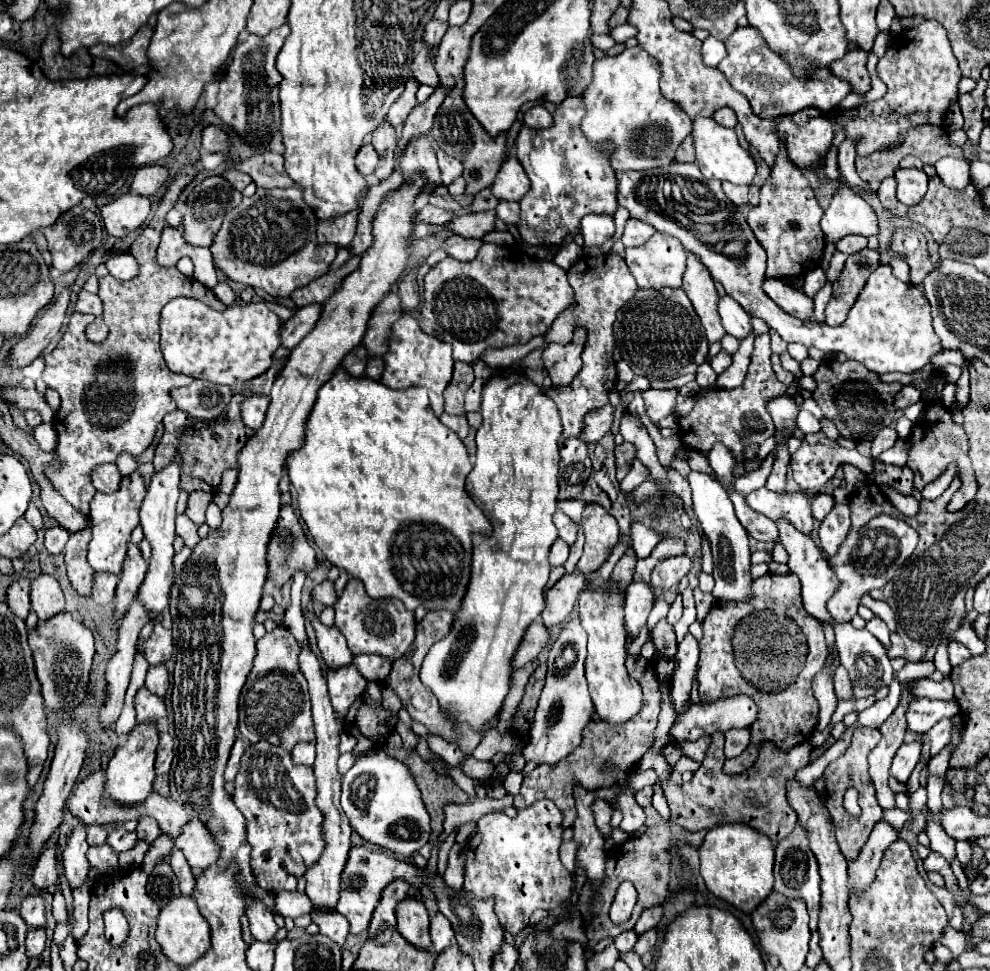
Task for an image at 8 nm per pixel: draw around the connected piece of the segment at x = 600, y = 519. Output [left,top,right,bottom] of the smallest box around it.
[578,504,620,576]

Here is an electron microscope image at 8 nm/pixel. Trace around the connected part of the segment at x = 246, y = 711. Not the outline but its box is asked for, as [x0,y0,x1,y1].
[240,626,314,750]

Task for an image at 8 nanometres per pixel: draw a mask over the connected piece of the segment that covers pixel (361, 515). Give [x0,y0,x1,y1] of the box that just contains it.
[286,366,490,612]

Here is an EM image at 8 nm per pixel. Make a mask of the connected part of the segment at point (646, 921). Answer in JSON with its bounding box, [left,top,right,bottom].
[634,904,664,934]

